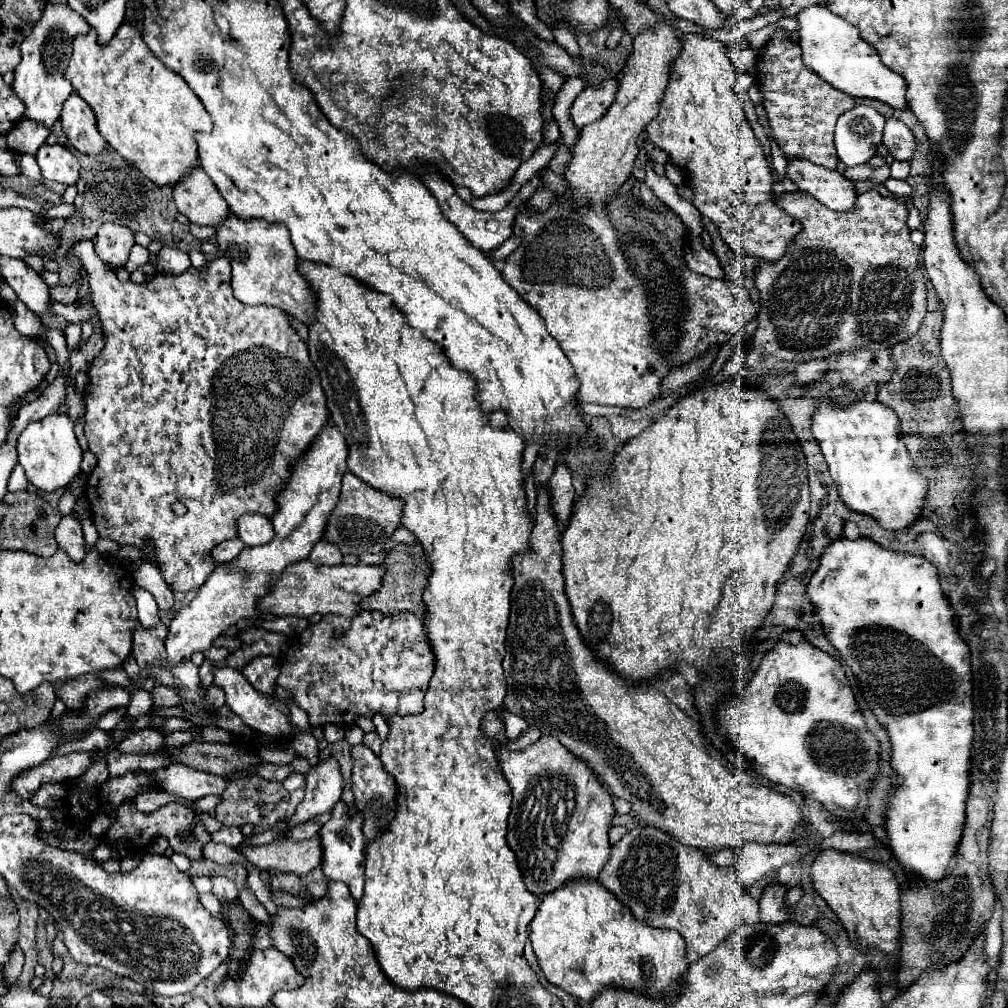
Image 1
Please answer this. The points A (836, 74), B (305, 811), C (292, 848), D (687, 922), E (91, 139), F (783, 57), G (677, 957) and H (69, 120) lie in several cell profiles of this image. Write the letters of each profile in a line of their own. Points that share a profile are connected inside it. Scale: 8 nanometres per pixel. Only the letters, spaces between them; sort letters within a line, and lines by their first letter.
A
B
C
D
E H
F
G

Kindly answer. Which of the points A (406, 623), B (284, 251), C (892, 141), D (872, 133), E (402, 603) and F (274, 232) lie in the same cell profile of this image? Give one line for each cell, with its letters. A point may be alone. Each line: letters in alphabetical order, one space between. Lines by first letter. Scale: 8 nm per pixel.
A
B F
C
D
E

